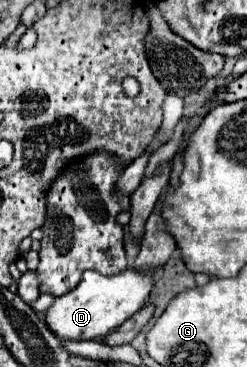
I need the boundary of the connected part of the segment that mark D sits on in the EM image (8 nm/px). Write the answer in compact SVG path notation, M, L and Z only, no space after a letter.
M128 267L124 273L118 273L116 277L104 277L96 271L86 271L76 289L54 299L54 303L44 311L42 321L56 337L64 341L102 339L142 309L148 293L154 287L154 279L154 275L134 271L132 267Z

